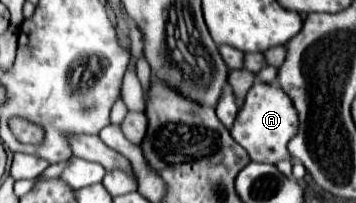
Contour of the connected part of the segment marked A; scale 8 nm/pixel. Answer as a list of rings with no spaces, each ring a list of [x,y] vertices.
[[[256,82],[250,88],[250,92],[246,94],[244,106],[238,112],[230,134],[248,152],[250,160],[276,164],[278,160],[290,158],[286,144],[296,134],[296,130],[298,130],[298,114],[296,114],[296,108],[292,106],[292,100],[288,98],[288,94],[282,88],[278,88],[276,84]]]

